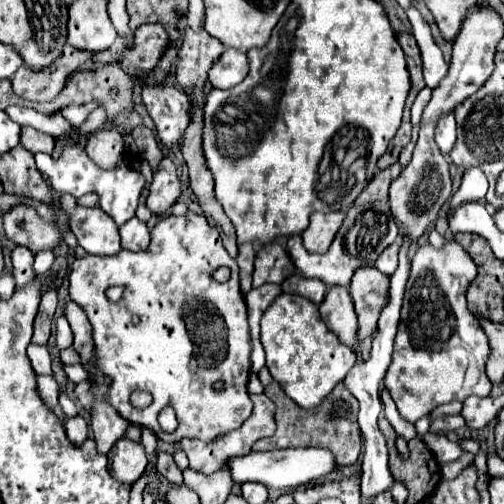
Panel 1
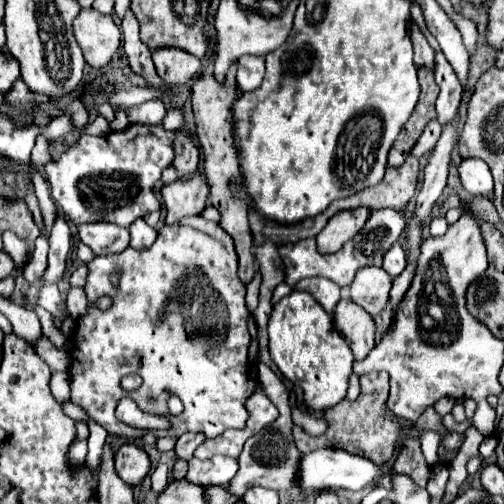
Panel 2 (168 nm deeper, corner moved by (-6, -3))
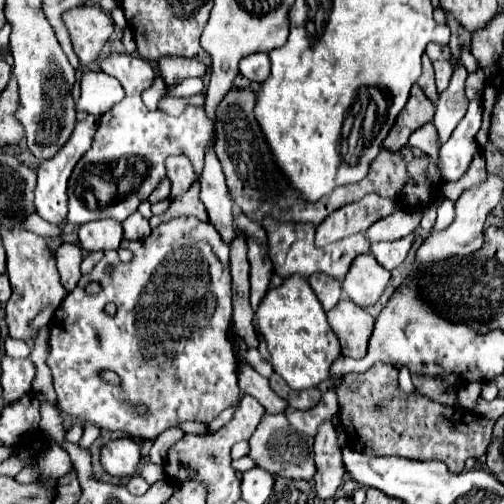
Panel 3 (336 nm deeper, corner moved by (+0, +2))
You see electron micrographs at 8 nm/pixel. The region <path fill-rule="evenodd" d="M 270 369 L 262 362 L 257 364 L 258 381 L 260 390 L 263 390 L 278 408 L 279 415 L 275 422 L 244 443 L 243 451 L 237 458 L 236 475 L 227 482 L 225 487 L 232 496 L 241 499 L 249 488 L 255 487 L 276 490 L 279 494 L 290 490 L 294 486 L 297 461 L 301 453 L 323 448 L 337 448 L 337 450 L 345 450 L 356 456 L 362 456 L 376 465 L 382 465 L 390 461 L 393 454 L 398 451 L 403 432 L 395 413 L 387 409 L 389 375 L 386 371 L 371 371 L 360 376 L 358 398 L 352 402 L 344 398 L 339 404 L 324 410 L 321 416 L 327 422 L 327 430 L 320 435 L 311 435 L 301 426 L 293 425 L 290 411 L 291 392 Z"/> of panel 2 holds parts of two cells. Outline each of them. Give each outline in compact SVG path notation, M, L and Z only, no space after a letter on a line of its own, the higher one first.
M260 362L257 364L257 375L260 390L263 390L268 398L278 408L279 415L275 422L272 422L267 428L257 432L255 436L249 438L244 443L243 451L237 458L237 472L225 489L227 492L242 498L249 488L262 487L276 490L279 494L290 490L294 486L294 478L297 472L297 461L301 452L296 448L292 436L293 420L290 406L290 393L283 382L280 380L271 368Z
M371 371L359 378L358 398L352 402L344 398L339 404L327 408L321 414L323 420L327 422L327 430L322 434L311 435L301 426L293 425L292 436L299 452L309 453L317 449L337 448L337 450L362 456L376 465L382 465L391 460L401 446L403 432L395 413L387 409L389 375L386 371Z

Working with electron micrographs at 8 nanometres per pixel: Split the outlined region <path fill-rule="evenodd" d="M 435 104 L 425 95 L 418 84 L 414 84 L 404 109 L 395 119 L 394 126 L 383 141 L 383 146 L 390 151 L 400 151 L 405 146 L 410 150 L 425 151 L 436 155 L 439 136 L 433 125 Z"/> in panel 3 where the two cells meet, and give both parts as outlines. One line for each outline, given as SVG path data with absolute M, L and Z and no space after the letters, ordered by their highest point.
M414 84L407 99L404 109L395 119L394 126L383 141L383 146L390 151L400 151L407 146L414 131L420 129L422 125L433 122L435 115L435 104L425 95L418 84Z
M433 122L426 123L414 131L407 143L407 148L410 150L421 150L425 151L425 154L430 153L430 155L436 155L438 147L439 136Z

